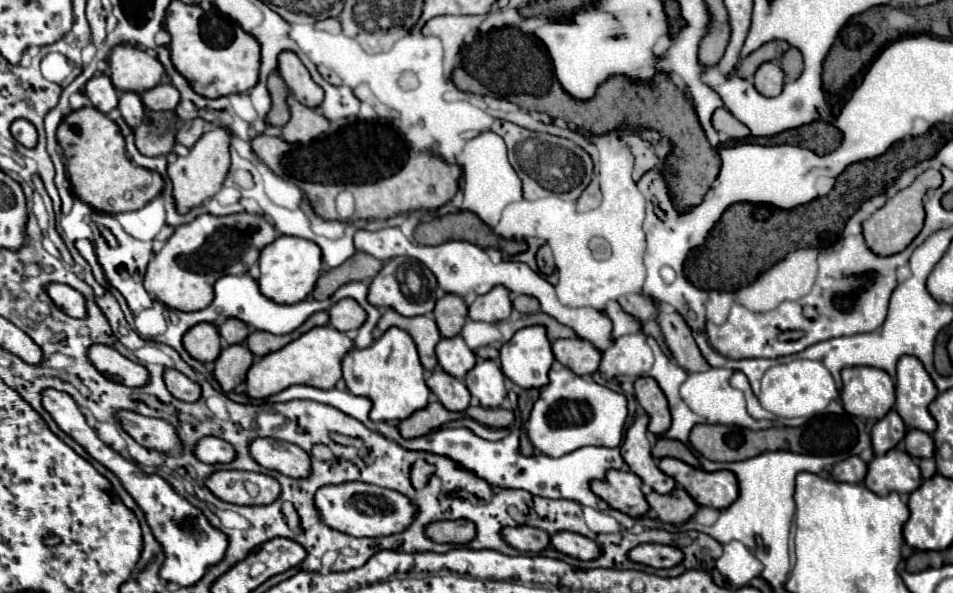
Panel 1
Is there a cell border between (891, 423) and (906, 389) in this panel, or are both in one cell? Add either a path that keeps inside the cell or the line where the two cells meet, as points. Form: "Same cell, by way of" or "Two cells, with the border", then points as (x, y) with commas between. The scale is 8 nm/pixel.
Two cells, with the border (894, 410), (897, 410), (897, 413), (901, 416), (901, 419), (904, 419), (905, 425), (908, 427), (908, 429)

